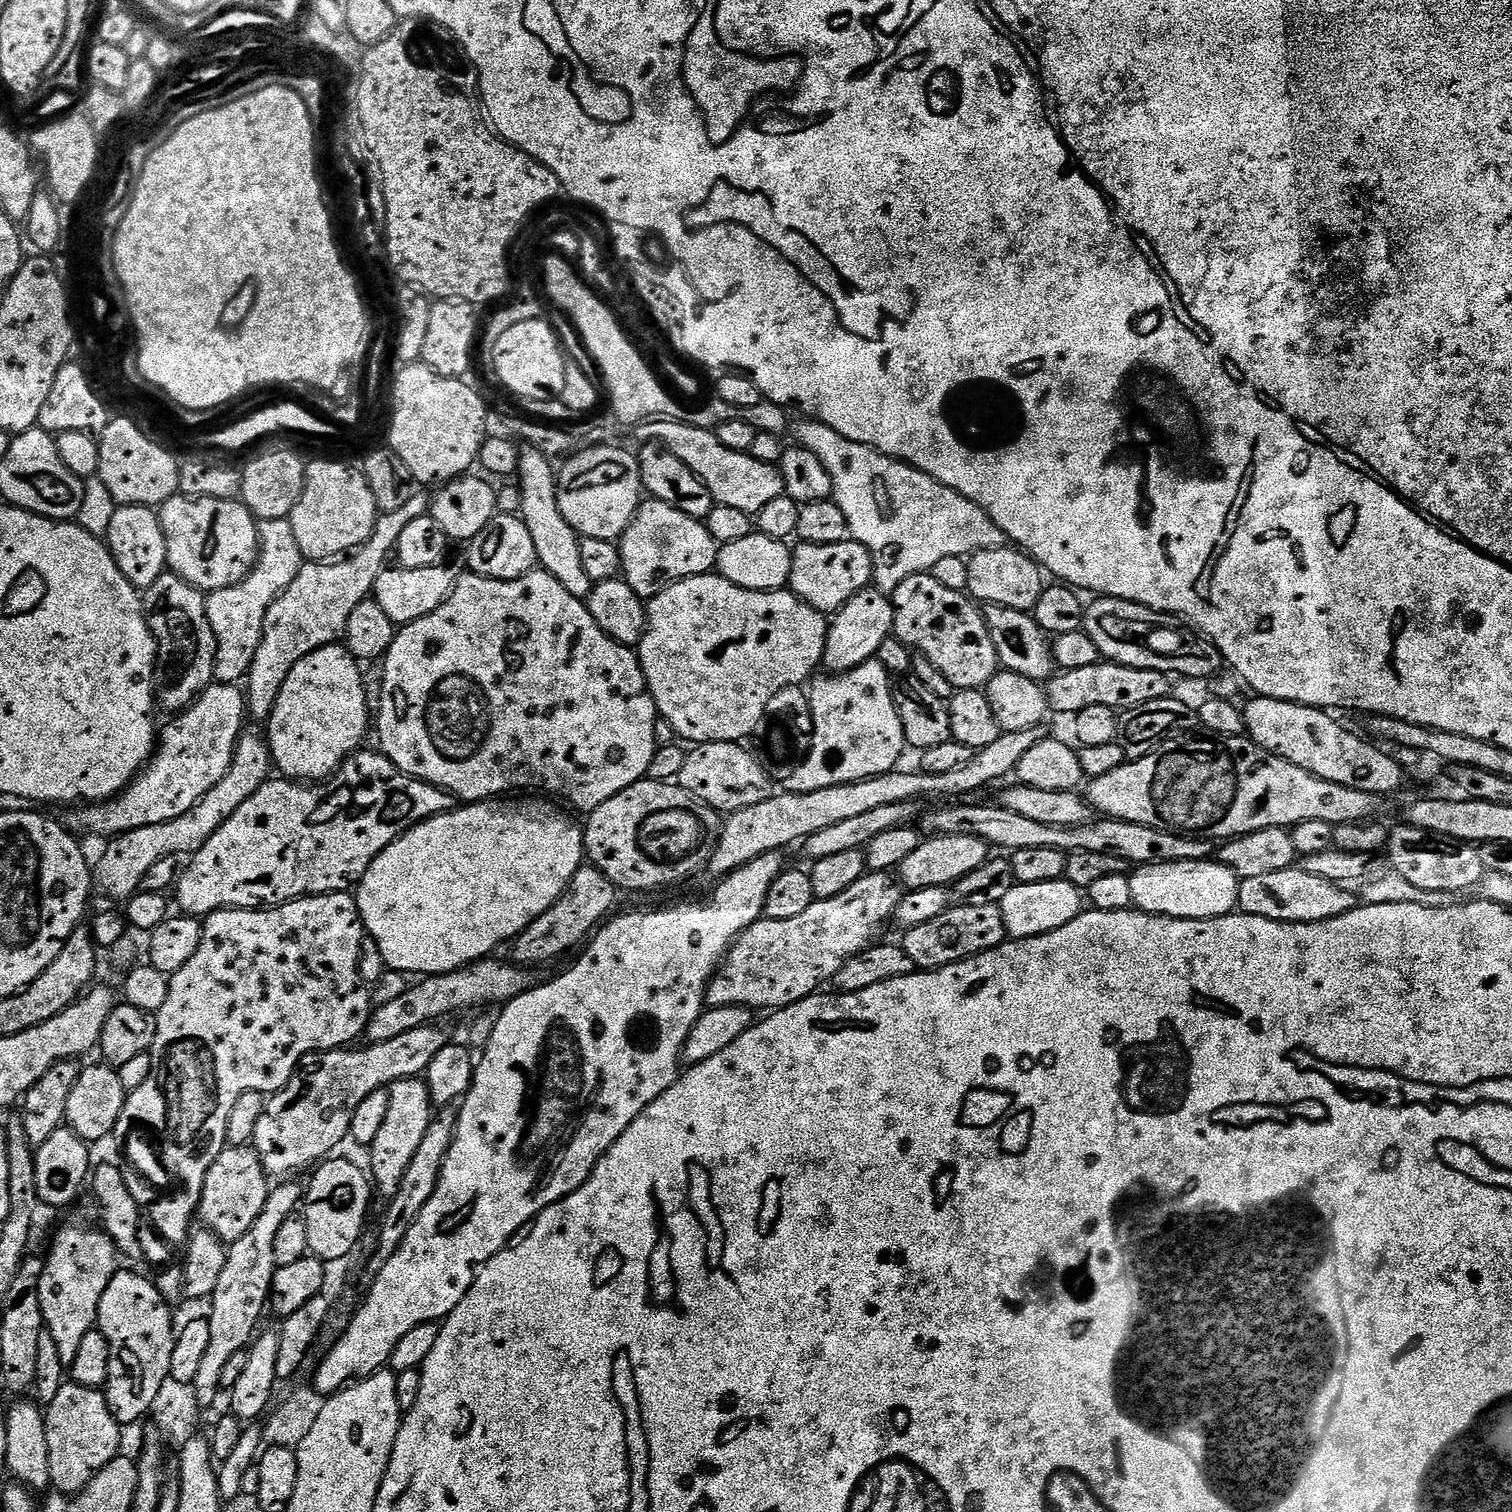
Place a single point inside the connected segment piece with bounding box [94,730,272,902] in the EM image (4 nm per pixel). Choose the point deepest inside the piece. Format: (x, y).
(129, 856)

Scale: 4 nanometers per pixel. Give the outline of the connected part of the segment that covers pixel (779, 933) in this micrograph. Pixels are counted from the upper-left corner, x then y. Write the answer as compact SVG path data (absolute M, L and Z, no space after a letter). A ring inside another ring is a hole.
M868 872L862 878L858 878L858 882L854 882L854 886L850 886L842 894L838 894L834 898L829 900L816 900L810 906L810 910L805 910L803 914L798 914L798 918L786 918L785 920L769 920L767 918L761 918L755 920L755 922L740 933L736 938L735 944L729 950L727 956L724 958L724 963L716 969L716 975L712 977L711 982L708 983L708 995L706 997L706 1004L708 1008L725 1008L726 1006L739 1006L739 1008L751 1008L753 1010L759 1010L759 1008L768 1008L764 1010L775 1010L778 1008L785 1008L791 1004L796 1004L800 1000L805 1000L807 996L819 993L820 988L824 983L835 981L838 970L842 970L842 966L852 956L858 956L861 952L868 951L881 939L880 936L884 932L884 927L887 926L888 920L890 921L896 915L896 908L900 905L900 898L902 895L901 889L894 883L892 885L893 877L886 872Z

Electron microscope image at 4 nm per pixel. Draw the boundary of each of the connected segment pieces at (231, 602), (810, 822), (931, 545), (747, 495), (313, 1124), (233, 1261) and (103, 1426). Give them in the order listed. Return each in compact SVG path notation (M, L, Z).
M291 519L259 521L260 555L252 572L242 582L231 584L217 592L207 593L208 617L216 635L215 679L221 684L239 685L247 677L262 642L262 630L270 606L298 578L298 570L305 564L298 550Z
M1043 727L1039 728L1031 728L1030 730L1018 730L1017 732L1001 732L1000 737L998 738L998 742L993 742L990 746L986 746L985 748L979 749L973 756L970 758L970 762L966 762L966 766L960 766L958 770L950 770L947 774L926 774L925 772L919 770L913 770L913 772L900 772L901 770L893 770L890 772L884 772L881 776L872 776L868 780L859 780L858 782L854 782L853 784L843 784L842 786L830 786L826 790L814 790L813 792L793 792L791 790L785 790L784 793L781 794L774 794L769 800L766 802L758 802L758 806L746 806L742 810L738 810L737 812L731 813L723 821L722 827L720 829L720 838L716 841L716 848L712 851L712 858L710 861L710 872L713 872L716 875L716 878L723 878L728 875L729 872L733 872L734 870L738 870L742 866L746 866L751 860L754 858L758 858L759 856L764 856L767 852L780 852L781 850L785 850L784 848L788 848L791 844L799 845L801 842L806 841L810 838L810 834L818 834L818 830L827 830L830 826L834 826L838 822L843 822L843 820L847 820L849 818L855 818L861 814L867 814L869 810L874 810L878 806L886 806L887 804L893 804L894 802L906 802L907 800L919 800L921 798L929 798L928 796L966 796L962 798L968 798L971 792L980 792L983 790L987 784L992 784L995 780L1000 780L1003 776L1011 777L1013 773L1016 771L1016 764L1018 762L1022 762L1022 758L1033 748L1034 746L1038 746L1038 742L1042 742L1046 739L1046 732Z
M807 418L801 421L796 428L795 443L810 450L810 454L814 454L814 458L826 466L826 474L830 474L832 483L831 499L836 501L838 510L846 514L849 537L870 550L872 579L880 592L891 594L898 586L902 586L902 582L906 582L906 578L931 573L932 567L942 558L968 558L973 552L1005 547L1004 531L977 504L962 494L950 490L945 484L939 484L925 472L895 460L893 456L882 454L862 442L850 442L850 438L842 438L838 430L830 430L830 426L822 422Z
M659 419L645 423L639 432L641 441L659 442L670 454L674 454L674 458L686 462L686 466L694 470L694 474L706 486L706 490L710 490L716 504L734 506L734 510L755 514L762 510L762 506L774 502L774 498L785 495L784 479L777 465L758 462L758 458L747 452L722 446L722 442L718 442L716 433L711 428L690 426L677 420Z
M425 1026L406 1030L406 1034L390 1038L390 1042L371 1043L368 1048L352 1046L347 1050L311 1052L309 1056L304 1057L304 1063L296 1069L291 1082L265 1103L262 1118L258 1118L258 1126L252 1135L252 1144L260 1156L260 1161L264 1163L265 1172L273 1177L280 1176L276 1178L284 1178L287 1177L284 1176L287 1172L300 1172L308 1167L311 1169L329 1159L335 1153L332 1151L343 1140L349 1139L354 1110L358 1110L358 1106L365 1098L370 1098L370 1094L374 1094L380 1088L388 1088L399 1080L423 1077L430 1064L448 1043L450 1036L447 1036L440 1026Z
M288 1182L277 1183L280 1185L277 1188L275 1185L269 1191L266 1206L262 1206L262 1214L258 1214L254 1226L250 1226L250 1230L246 1234L242 1234L242 1238L231 1241L230 1247L227 1249L226 1266L224 1266L222 1276L218 1279L217 1288L210 1297L212 1313L207 1313L206 1316L210 1326L210 1347L206 1350L206 1355L202 1358L202 1367L196 1375L195 1387L201 1409L208 1410L208 1408L215 1406L216 1395L222 1392L222 1370L226 1370L226 1366L230 1362L230 1358L234 1358L234 1354L245 1351L253 1343L258 1332L256 1327L260 1324L260 1315L263 1314L264 1308L266 1312L269 1307L272 1295L272 1279L277 1269L274 1262L274 1237L278 1235L278 1229L281 1228L282 1222L286 1222L286 1218L293 1215L302 1204L301 1185L299 1188L296 1184L284 1183Z
M65 1382L53 1400L47 1401L44 1412L46 1443L50 1446L51 1487L75 1494L90 1483L110 1461L121 1455L122 1425L114 1418L103 1391L81 1384Z

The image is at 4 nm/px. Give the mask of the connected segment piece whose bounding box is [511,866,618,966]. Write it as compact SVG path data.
M581 866L558 902L516 937L511 945L511 959L521 966L533 966L532 964L548 964L567 952L575 953L605 923L606 917L613 911L611 908L616 904L616 895L616 885L600 870Z

